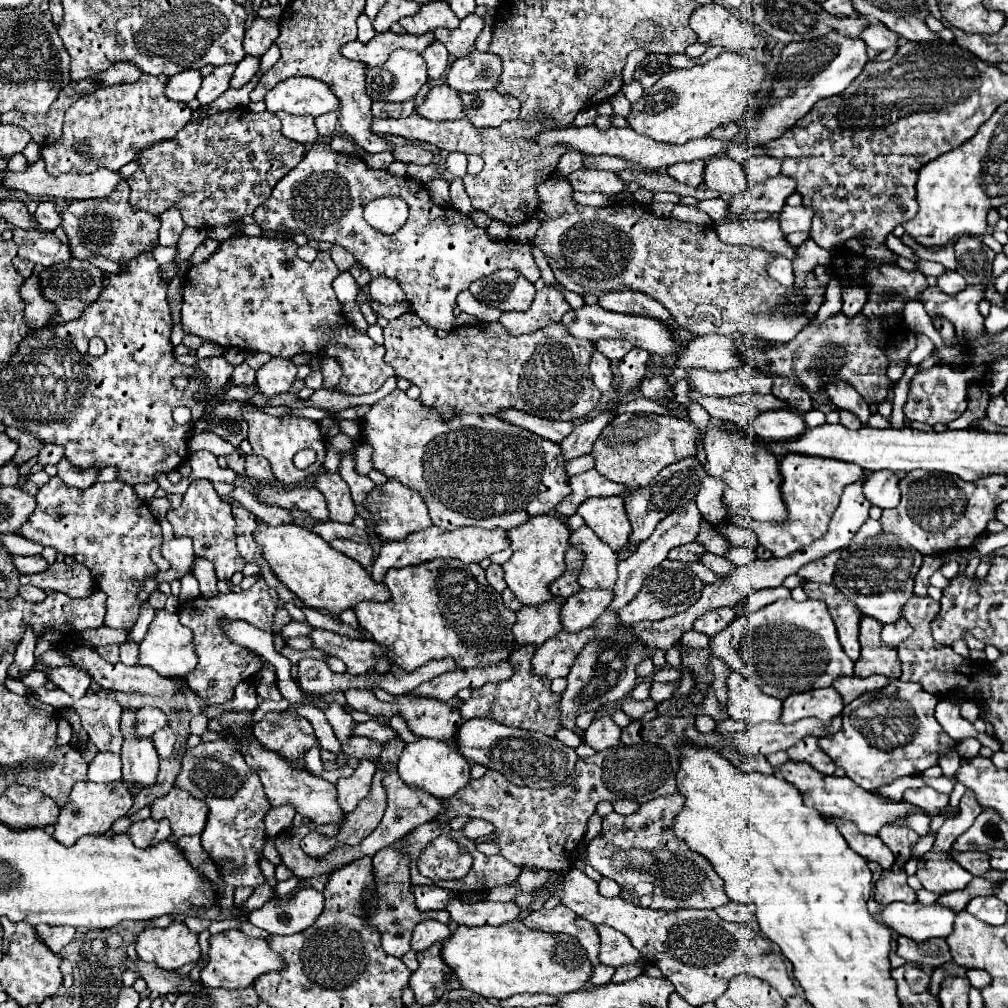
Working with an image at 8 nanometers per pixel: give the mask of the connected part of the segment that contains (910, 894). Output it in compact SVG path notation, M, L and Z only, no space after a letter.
M896 867L898 871L882 871L878 883L876 883L876 895L874 899L878 903L882 903L884 907L888 903L894 901L904 901L904 903L914 903L916 901L916 893L914 889L906 883L906 873Z

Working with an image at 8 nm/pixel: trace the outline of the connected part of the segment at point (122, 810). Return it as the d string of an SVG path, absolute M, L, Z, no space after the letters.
M80 781L74 785L66 807L60 811L60 817L56 821L54 839L58 839L62 845L74 845L82 835L102 835L110 829L110 825L126 815L130 807L134 805L134 799L122 783L94 783L94 781Z

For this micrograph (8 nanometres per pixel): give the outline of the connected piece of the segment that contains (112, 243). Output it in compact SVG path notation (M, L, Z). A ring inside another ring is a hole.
M120 183L112 195L102 199L72 201L62 211L62 229L70 239L70 251L78 259L88 259L90 255L104 255L116 263L132 259L138 251L146 251L150 243L158 237L160 219L148 211L130 207L130 187Z

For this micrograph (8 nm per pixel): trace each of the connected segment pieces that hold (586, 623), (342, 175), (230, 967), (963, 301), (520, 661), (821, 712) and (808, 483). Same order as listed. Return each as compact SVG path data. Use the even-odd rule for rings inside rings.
M582 589L578 595L572 595L560 609L562 629L566 633L578 633L586 627L592 627L610 605L612 595L612 591L602 589Z
M312 145L304 159L276 183L268 201L258 205L252 217L266 231L302 233L310 239L346 247L370 271L372 279L390 277L398 281L414 313L434 329L452 331L456 327L452 313L456 295L476 279L500 269L514 269L532 283L540 279L532 243L492 241L482 227L476 227L460 211L434 205L422 183L370 169L360 157L336 153L328 145ZM386 195L396 195L410 207L410 227L400 229L392 237L380 235L362 217L366 203Z
M228 929L210 937L208 965L200 971L200 979L206 987L226 987L226 989L242 989L250 987L252 981L268 971L282 969L284 963L278 953L274 953L264 939L250 939L240 929Z
M986 283L974 287L968 285L956 295L942 293L938 287L928 287L922 293L922 303L932 321L944 317L956 327L956 335L960 341L974 341L984 335L982 315L978 313L982 287L986 287Z
M520 647L510 657L514 659L514 675L500 683L486 683L472 691L472 697L460 707L464 721L486 717L510 727L520 727L526 731L540 731L544 735L556 735L562 727L558 723L558 695L550 689L550 679L534 679L530 675L530 655L536 647Z
M832 687L794 693L784 699L780 723L794 723L806 717L816 717L822 723L830 723L834 717L842 713L842 709L842 697Z
M788 453L784 459L780 459L780 475L782 475L782 499L788 511L788 517L784 523L768 523L768 521L752 521L740 515L728 513L728 523L738 525L742 529L752 529L758 535L760 545L770 549L776 557L790 557L792 553L800 551L802 547L810 545L812 541L820 539L828 531L828 523L832 519L832 513L836 511L842 489L848 483L854 483L864 477L862 467L854 463L842 463L838 459L818 459L798 453Z

